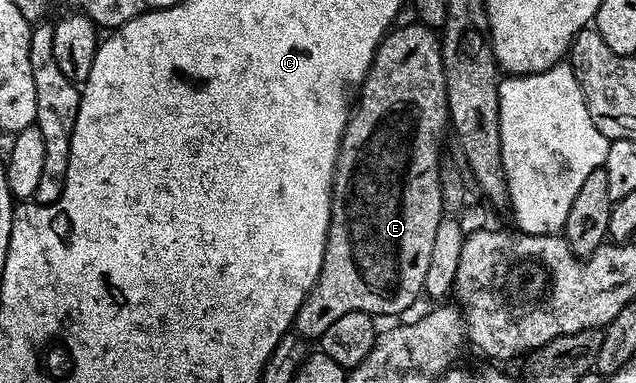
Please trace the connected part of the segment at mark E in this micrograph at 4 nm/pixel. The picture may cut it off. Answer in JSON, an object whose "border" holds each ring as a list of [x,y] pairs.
{"border":[[[421,22],[387,32],[374,53],[370,75],[362,83],[356,107],[342,135],[338,166],[334,170],[330,234],[318,281],[298,311],[296,330],[301,336],[320,338],[332,322],[353,312],[369,312],[375,318],[398,316],[417,302],[418,295],[423,295],[432,246],[436,243],[436,226],[444,219],[440,175],[442,131],[450,123],[439,33]]]}

